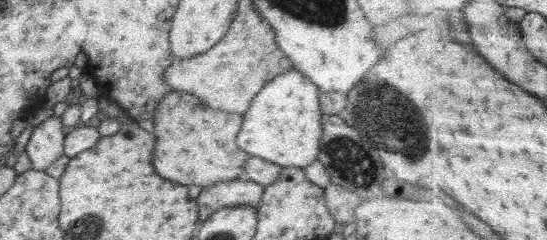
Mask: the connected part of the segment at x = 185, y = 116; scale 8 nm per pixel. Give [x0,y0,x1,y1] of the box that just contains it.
[153,91,251,186]

